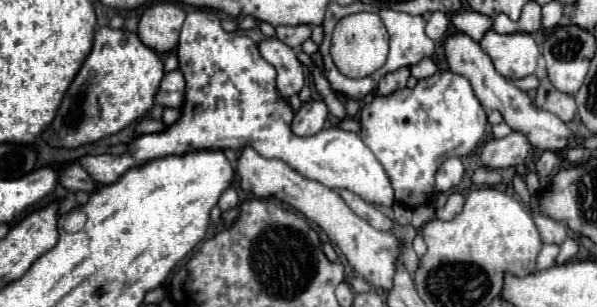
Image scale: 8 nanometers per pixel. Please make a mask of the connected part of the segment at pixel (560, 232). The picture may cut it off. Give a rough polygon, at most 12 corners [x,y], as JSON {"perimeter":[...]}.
{"perimeter":[[534,215],[544,243],[560,245],[566,225],[546,215]]}

